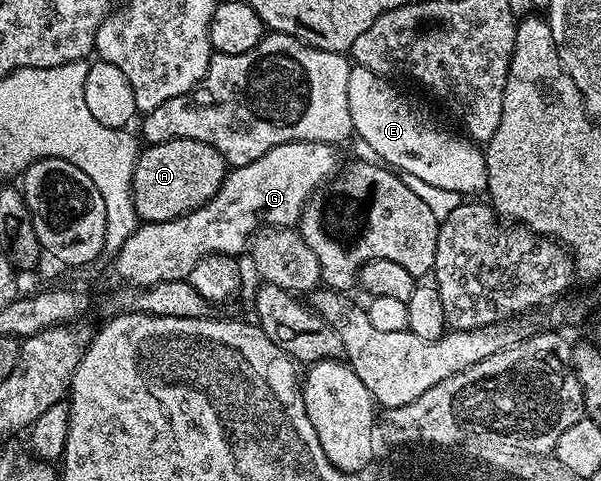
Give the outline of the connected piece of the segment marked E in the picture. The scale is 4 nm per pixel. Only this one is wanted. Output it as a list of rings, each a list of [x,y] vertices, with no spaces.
[[[354,65],[348,75],[348,107],[352,111],[354,133],[362,136],[362,141],[375,153],[375,158],[381,159],[387,166],[404,171],[424,179],[435,187],[456,191],[463,195],[478,195],[486,187],[486,154],[475,142],[465,136],[457,137],[446,129],[434,129],[430,121],[425,121],[404,98],[398,94],[397,84],[391,83],[385,77],[377,77],[368,67]]]

